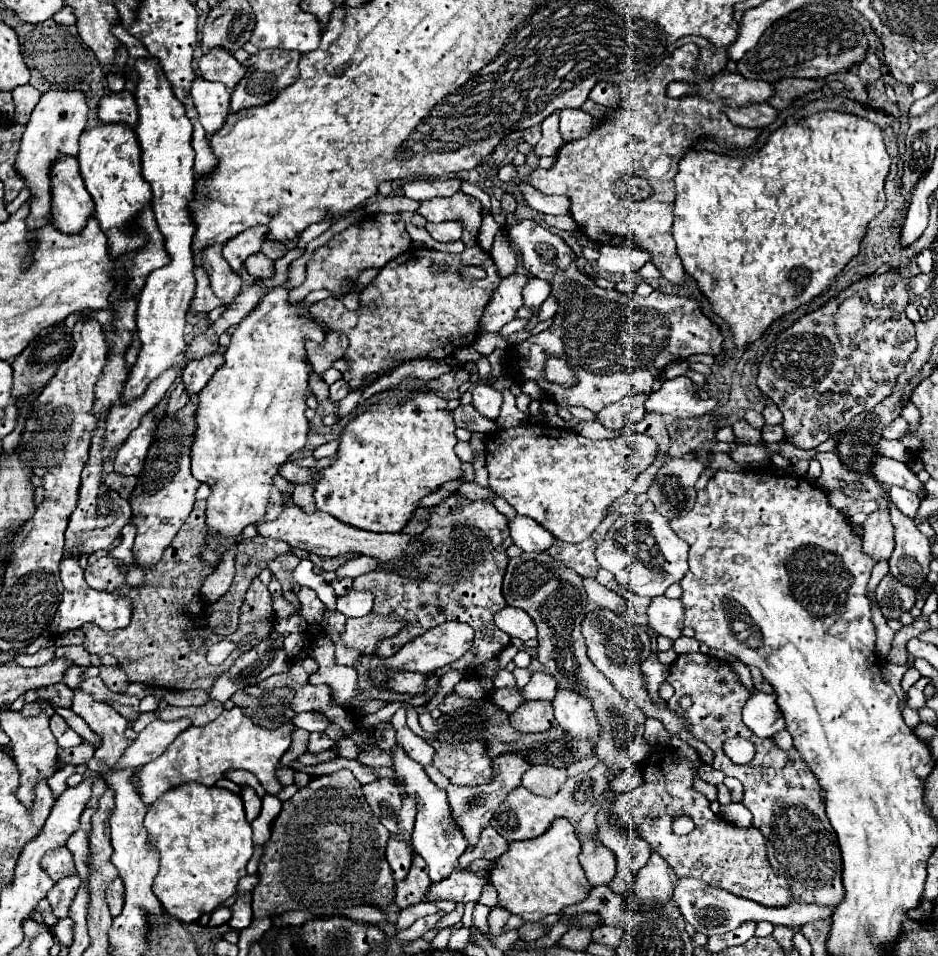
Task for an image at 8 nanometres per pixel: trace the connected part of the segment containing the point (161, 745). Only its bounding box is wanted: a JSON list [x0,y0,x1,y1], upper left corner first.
[117,719,191,769]

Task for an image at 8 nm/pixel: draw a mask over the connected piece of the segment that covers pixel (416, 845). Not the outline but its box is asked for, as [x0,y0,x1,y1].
[375,723,469,883]

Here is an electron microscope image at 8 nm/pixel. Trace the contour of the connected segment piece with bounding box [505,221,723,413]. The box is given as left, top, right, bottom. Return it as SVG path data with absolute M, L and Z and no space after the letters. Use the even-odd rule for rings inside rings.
M519 221L515 227L507 227L507 235L521 251L527 273L553 283L553 295L559 301L559 309L549 329L519 343L517 349L507 349L505 365L513 377L537 381L559 407L585 407L599 413L603 407L617 403L625 395L649 393L651 385L671 361L687 359L693 353L721 353L723 337L717 325L701 313L695 299L665 295L661 291L639 297L625 295L617 289L601 289L591 277L579 273L571 247L567 247L559 235L535 221ZM549 355L567 359L571 369L575 369L579 383L571 389L559 389L559 385L543 381L543 361Z

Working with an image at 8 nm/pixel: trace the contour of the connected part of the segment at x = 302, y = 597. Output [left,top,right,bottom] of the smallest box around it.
[299,587,325,623]

